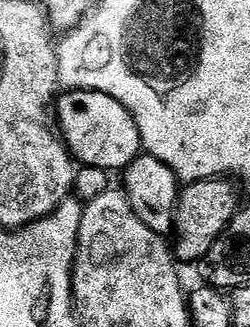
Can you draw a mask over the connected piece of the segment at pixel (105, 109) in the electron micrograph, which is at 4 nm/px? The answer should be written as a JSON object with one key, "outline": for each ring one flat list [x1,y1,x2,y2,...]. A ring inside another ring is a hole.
{"outline":[[65,90,55,100,54,123,69,155,85,167,101,167,109,173,120,173,141,154,140,130,132,114,106,93]]}

